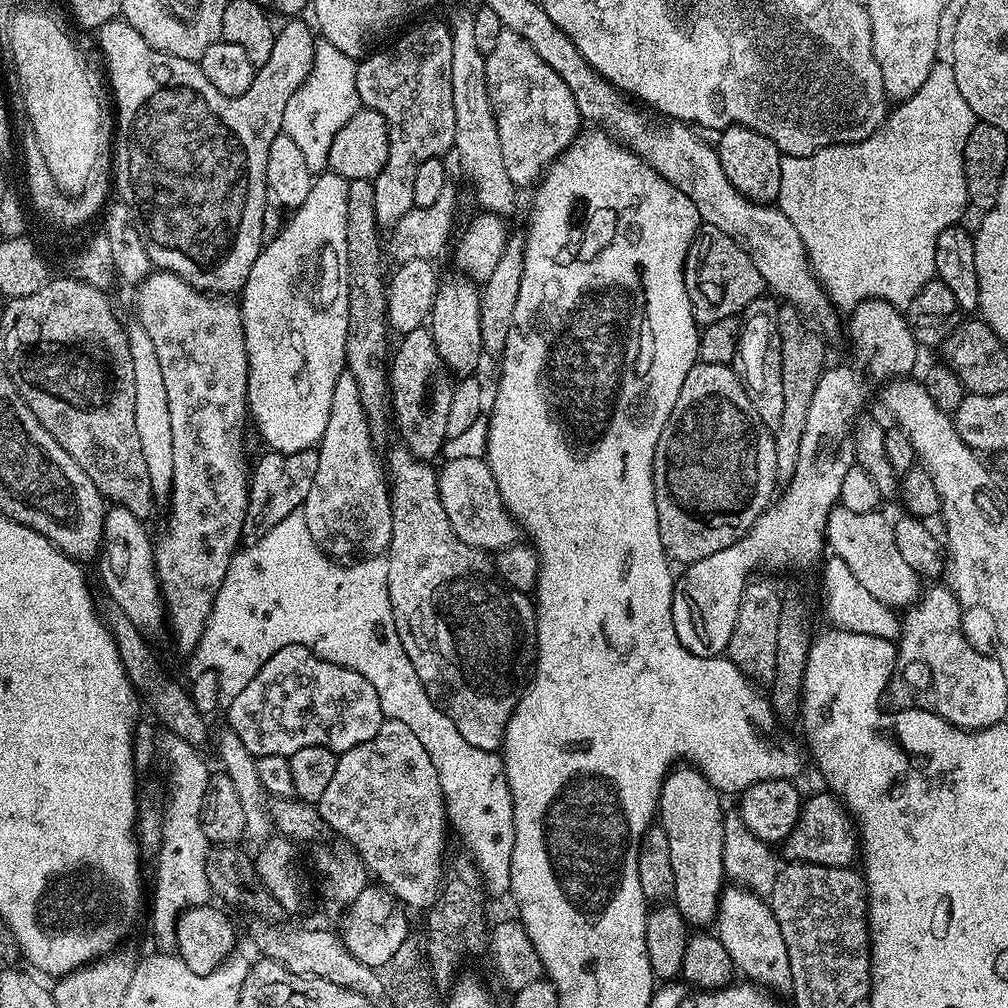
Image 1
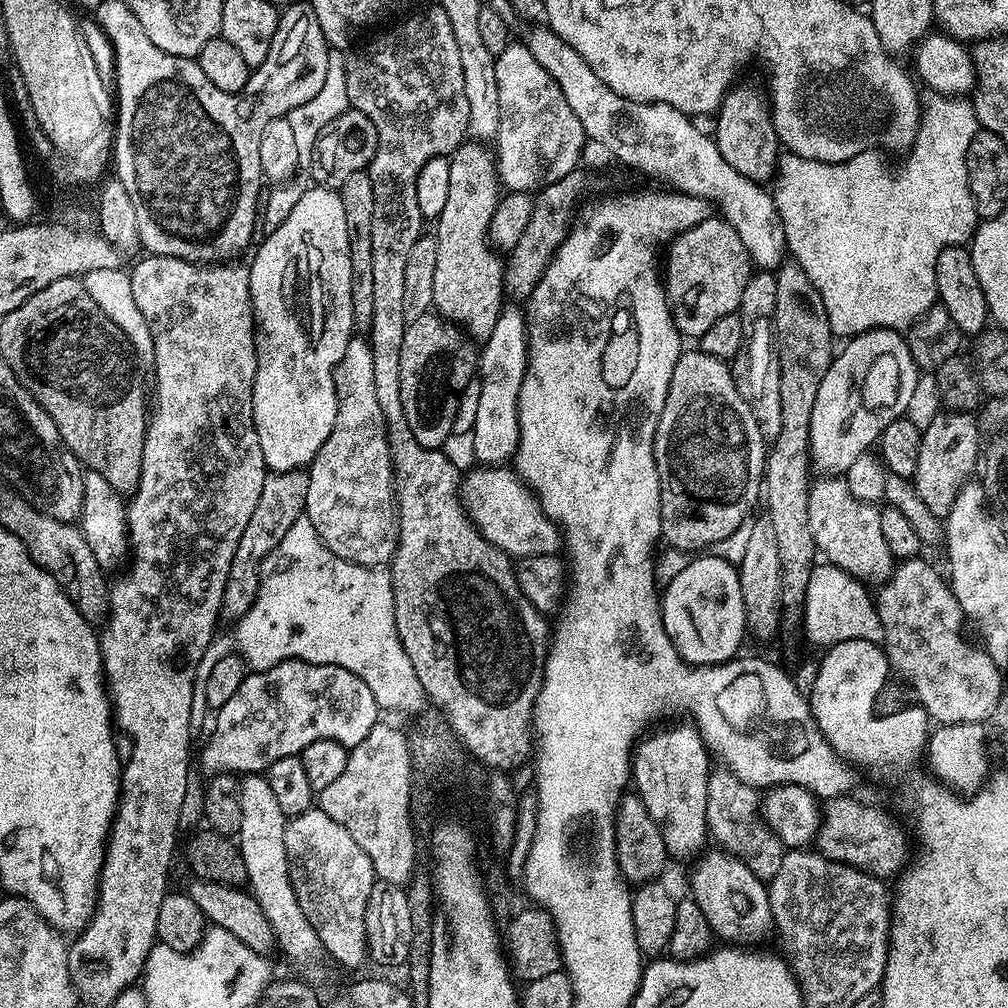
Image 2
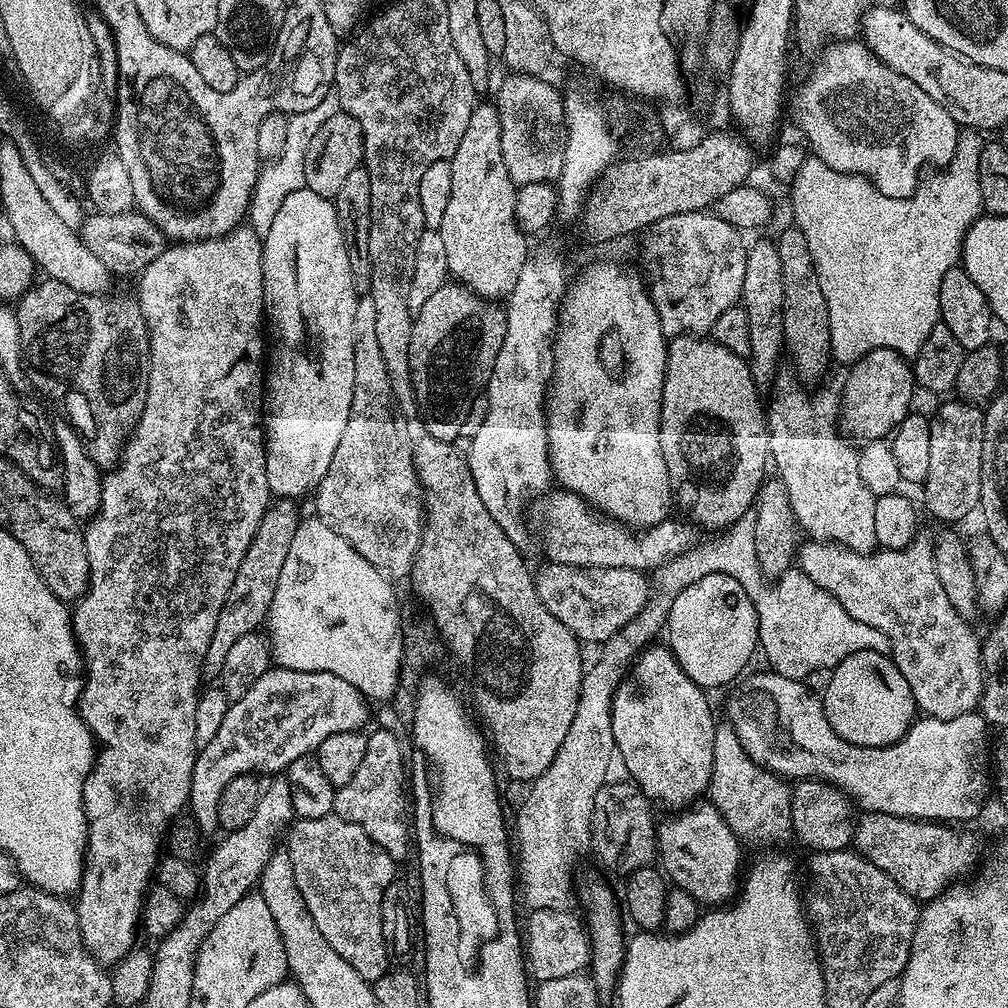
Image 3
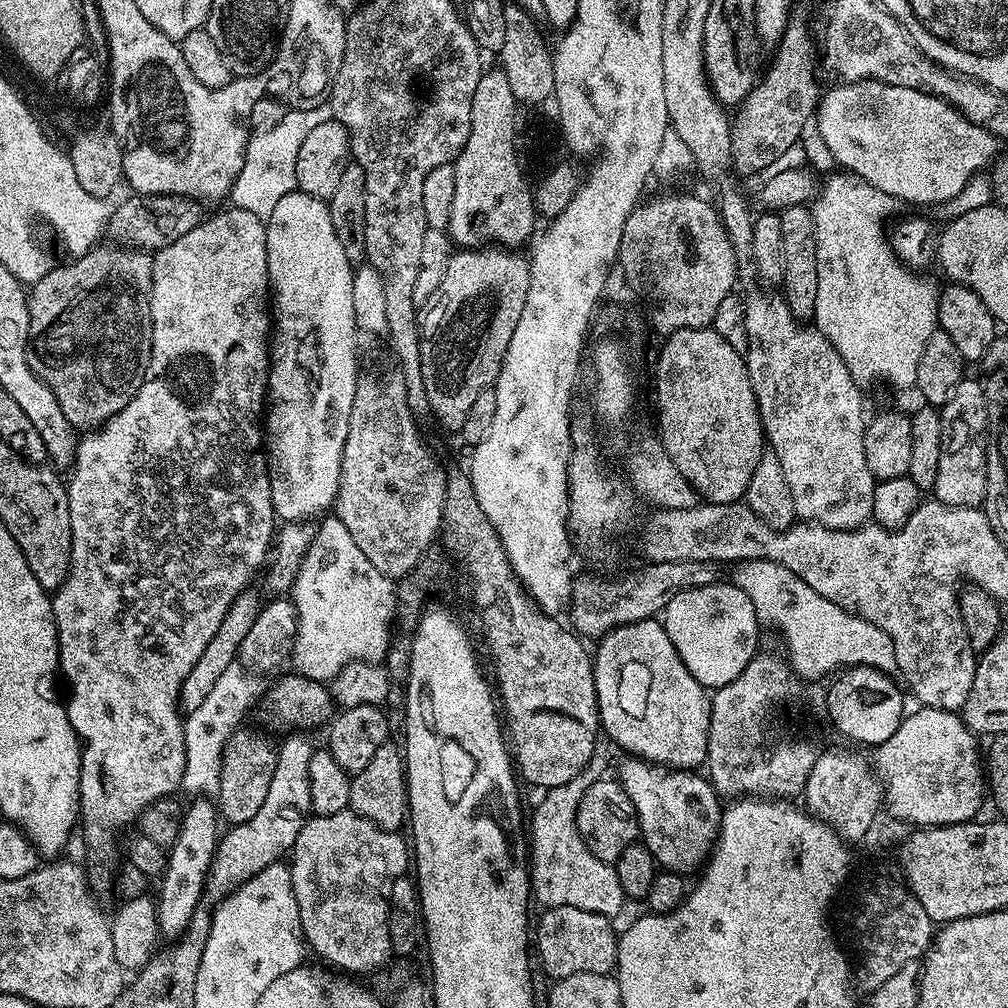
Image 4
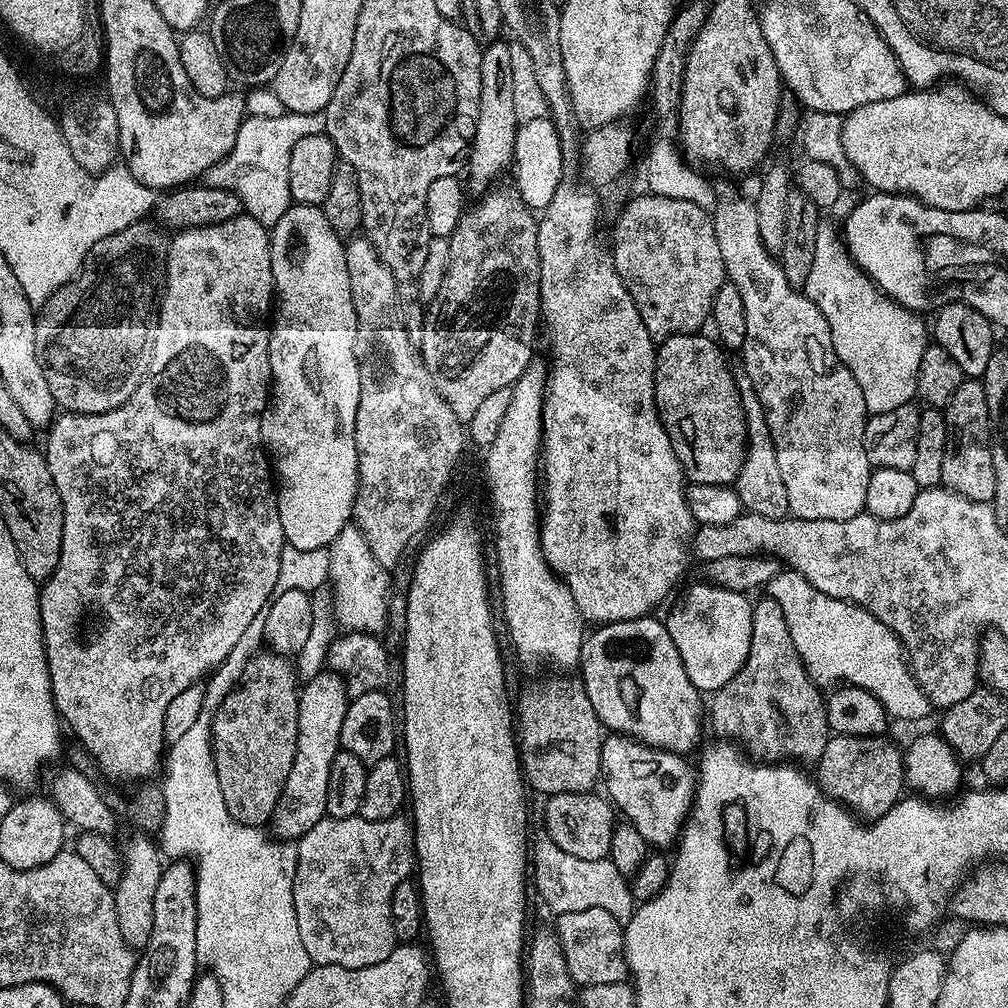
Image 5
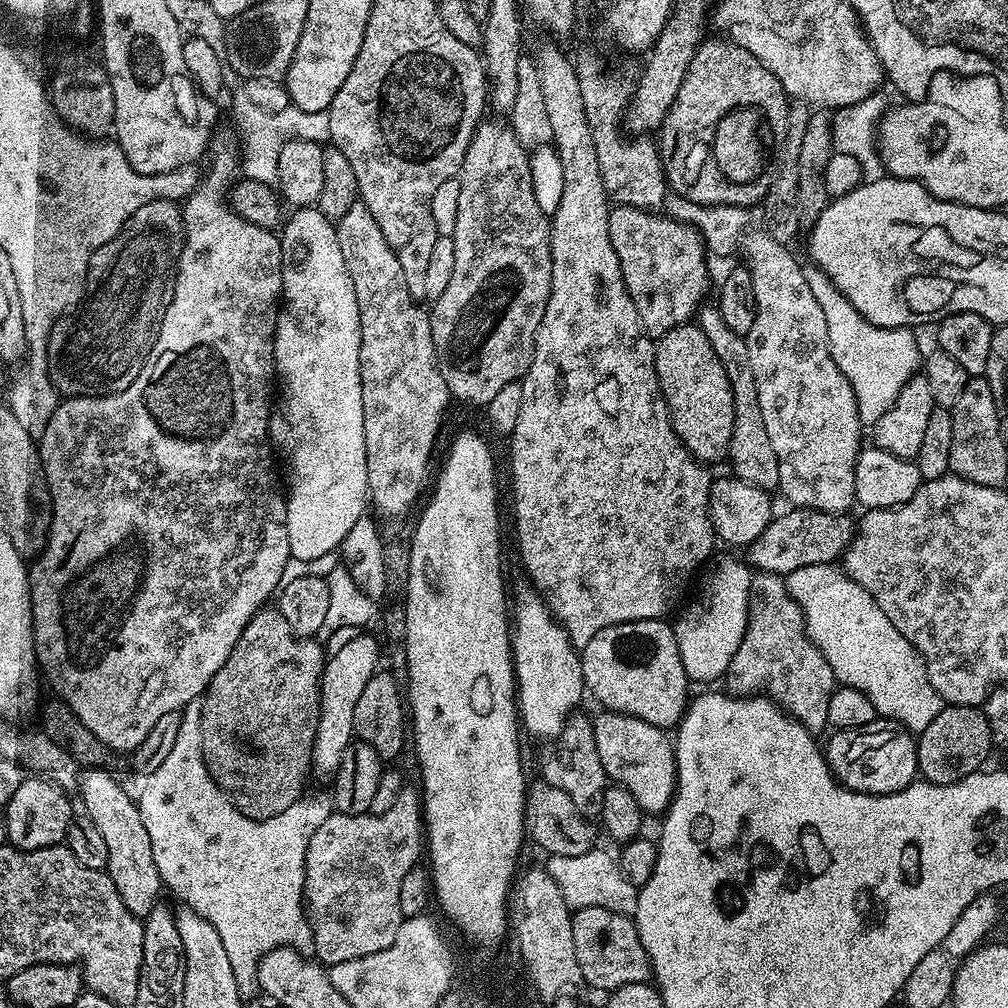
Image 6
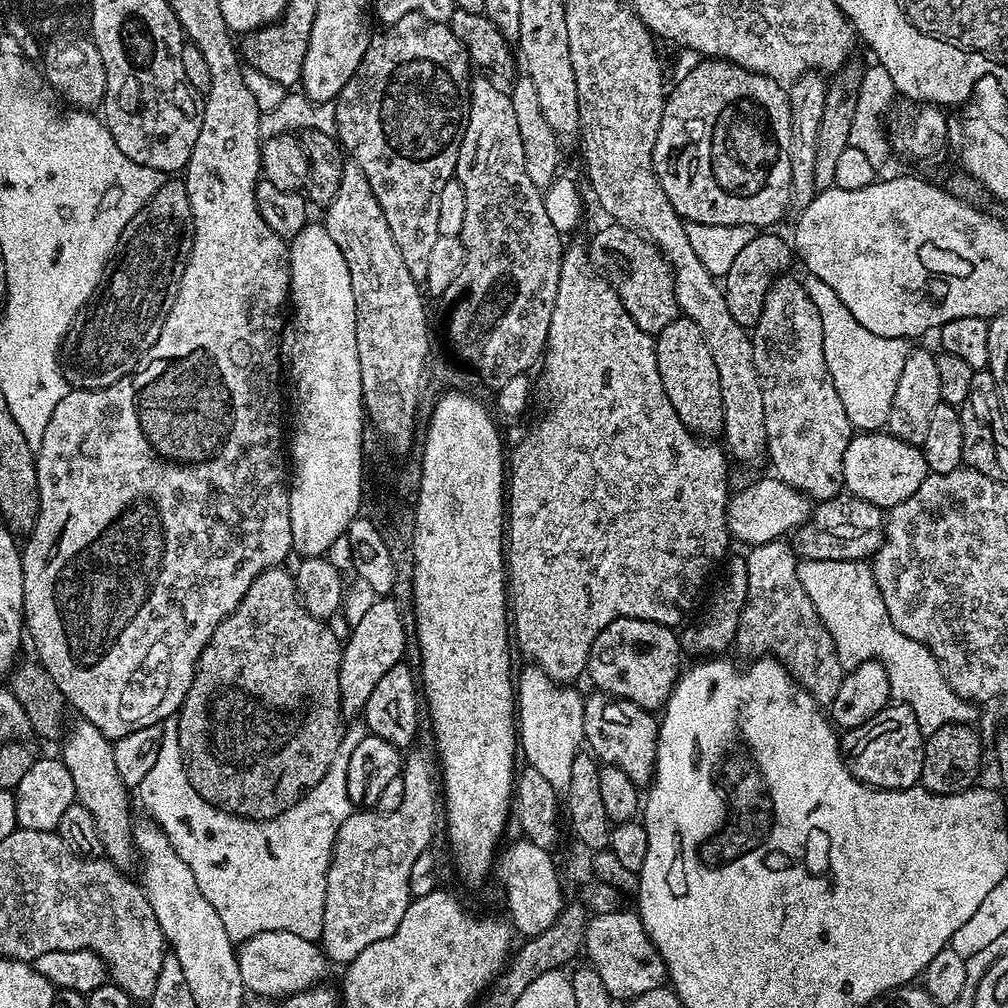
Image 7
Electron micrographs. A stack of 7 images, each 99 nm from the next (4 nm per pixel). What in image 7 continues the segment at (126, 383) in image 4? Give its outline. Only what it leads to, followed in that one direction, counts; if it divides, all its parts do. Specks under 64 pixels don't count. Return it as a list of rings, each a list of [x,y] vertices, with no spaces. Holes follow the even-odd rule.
[[[165,179],[154,198],[150,198],[150,202],[130,218],[126,230],[122,230],[120,245],[104,269],[104,279],[100,281],[96,295],[85,304],[68,329],[64,347],[60,350],[60,365],[64,367],[64,376],[73,389],[105,388],[136,371],[144,353],[152,349],[154,342],[158,342],[158,334],[162,334],[166,314],[170,314],[174,306],[174,298],[190,258],[193,238],[194,214],[190,210],[184,180]]]

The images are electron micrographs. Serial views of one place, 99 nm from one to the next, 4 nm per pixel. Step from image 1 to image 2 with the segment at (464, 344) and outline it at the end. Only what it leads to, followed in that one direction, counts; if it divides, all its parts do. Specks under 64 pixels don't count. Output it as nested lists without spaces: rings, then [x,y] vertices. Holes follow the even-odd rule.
[[[484,142],[461,144],[450,157],[450,190],[446,207],[434,221],[438,263],[434,266],[432,308],[444,319],[461,325],[476,342],[490,338],[506,307],[505,261],[488,238],[492,215],[501,195],[502,185],[493,149]]]

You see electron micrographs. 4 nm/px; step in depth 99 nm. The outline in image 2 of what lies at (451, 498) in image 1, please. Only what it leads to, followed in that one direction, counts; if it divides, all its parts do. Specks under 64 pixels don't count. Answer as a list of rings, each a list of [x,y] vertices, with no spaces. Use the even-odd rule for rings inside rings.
[[[476,466],[460,481],[460,501],[472,525],[507,556],[554,556],[561,551],[562,533],[544,513],[540,497],[508,466]]]

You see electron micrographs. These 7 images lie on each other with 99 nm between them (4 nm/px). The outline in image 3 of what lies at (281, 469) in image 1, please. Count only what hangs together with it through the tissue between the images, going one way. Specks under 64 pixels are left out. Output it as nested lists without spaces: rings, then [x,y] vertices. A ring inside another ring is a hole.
[[[276,498],[269,503],[267,510],[262,514],[262,522],[258,522],[258,530],[235,571],[231,588],[223,602],[222,610],[219,611],[214,635],[210,638],[210,646],[207,647],[204,659],[202,670],[205,675],[217,675],[227,651],[234,646],[234,643],[238,642],[243,634],[257,631],[267,619],[277,576],[281,572],[286,553],[290,550],[294,530],[302,519],[302,513],[296,509],[296,504],[297,501],[292,498]]]

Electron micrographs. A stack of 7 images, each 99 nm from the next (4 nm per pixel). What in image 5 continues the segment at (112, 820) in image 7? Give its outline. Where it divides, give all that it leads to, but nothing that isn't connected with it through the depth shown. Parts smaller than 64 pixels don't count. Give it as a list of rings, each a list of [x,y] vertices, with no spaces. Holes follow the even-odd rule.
[[[139,830],[131,833],[125,844],[122,844],[122,878],[114,886],[114,914],[118,914],[118,930],[126,946],[133,950],[143,950],[150,942],[150,930],[154,927],[154,893],[158,891],[158,878],[162,878],[165,865],[160,864],[162,853],[157,841],[147,832]]]

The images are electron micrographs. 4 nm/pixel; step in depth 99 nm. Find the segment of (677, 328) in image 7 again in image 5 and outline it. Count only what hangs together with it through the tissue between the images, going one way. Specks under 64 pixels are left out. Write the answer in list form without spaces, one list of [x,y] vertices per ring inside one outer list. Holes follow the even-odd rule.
[[[683,332],[659,341],[654,382],[656,406],[685,477],[693,484],[732,486],[748,449],[746,418],[736,376],[728,369],[721,345],[711,335],[704,335]]]

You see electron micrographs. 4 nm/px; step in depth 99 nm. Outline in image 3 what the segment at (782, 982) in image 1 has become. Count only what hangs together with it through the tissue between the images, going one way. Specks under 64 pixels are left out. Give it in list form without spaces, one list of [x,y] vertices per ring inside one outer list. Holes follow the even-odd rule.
[[[696,802],[691,806],[685,807],[683,810],[676,810],[673,816],[668,816],[665,820],[661,819],[656,826],[656,850],[658,853],[658,864],[662,869],[665,877],[675,887],[686,890],[686,894],[690,894],[701,906],[724,906],[729,903],[737,895],[738,885],[742,880],[742,864],[740,868],[740,848],[742,848],[742,842],[737,838],[730,830],[730,826],[726,826],[726,822],[722,818],[722,814],[718,814],[718,810],[710,802]]]

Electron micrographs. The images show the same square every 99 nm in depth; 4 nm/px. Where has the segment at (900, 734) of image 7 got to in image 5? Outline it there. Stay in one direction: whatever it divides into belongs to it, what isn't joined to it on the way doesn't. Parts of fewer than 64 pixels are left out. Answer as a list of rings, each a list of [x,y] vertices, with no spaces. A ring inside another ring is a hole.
[[[829,735],[826,750],[822,750],[822,758],[814,765],[814,779],[820,789],[868,822],[886,815],[906,792],[904,752],[884,739],[883,735]]]

